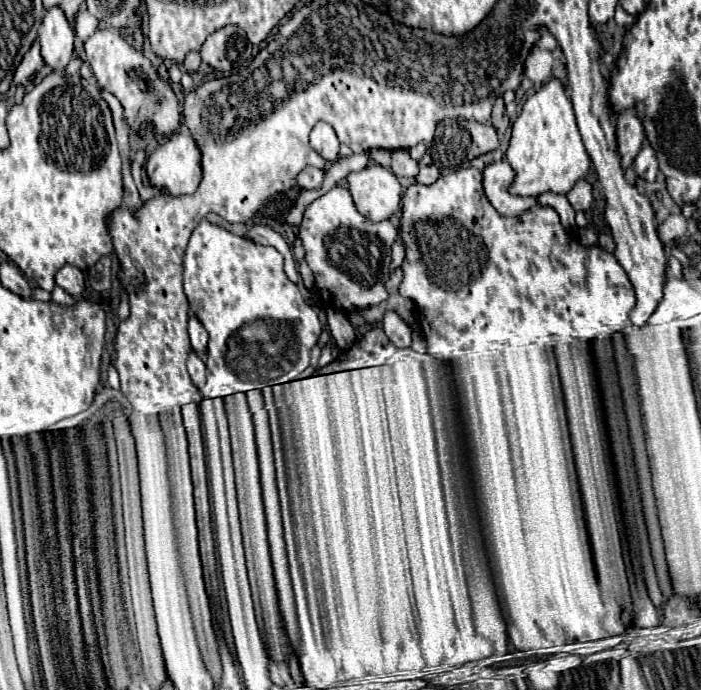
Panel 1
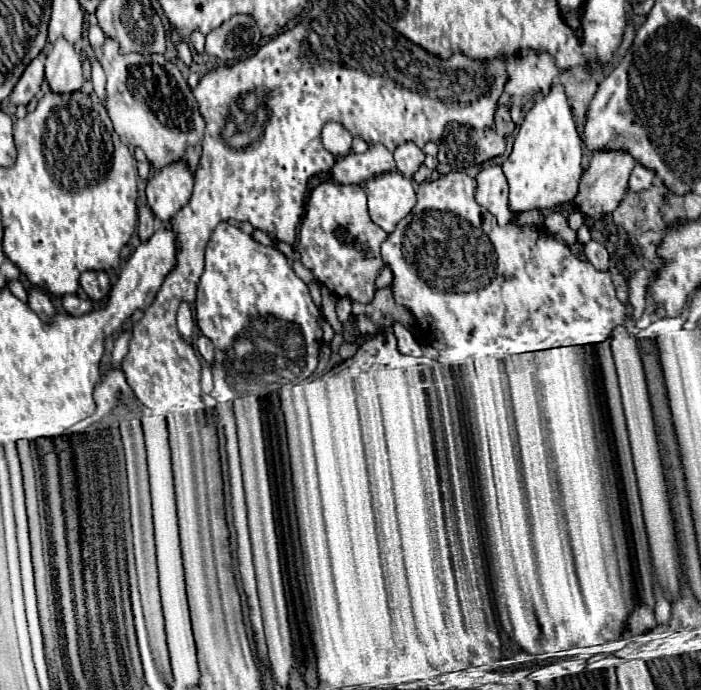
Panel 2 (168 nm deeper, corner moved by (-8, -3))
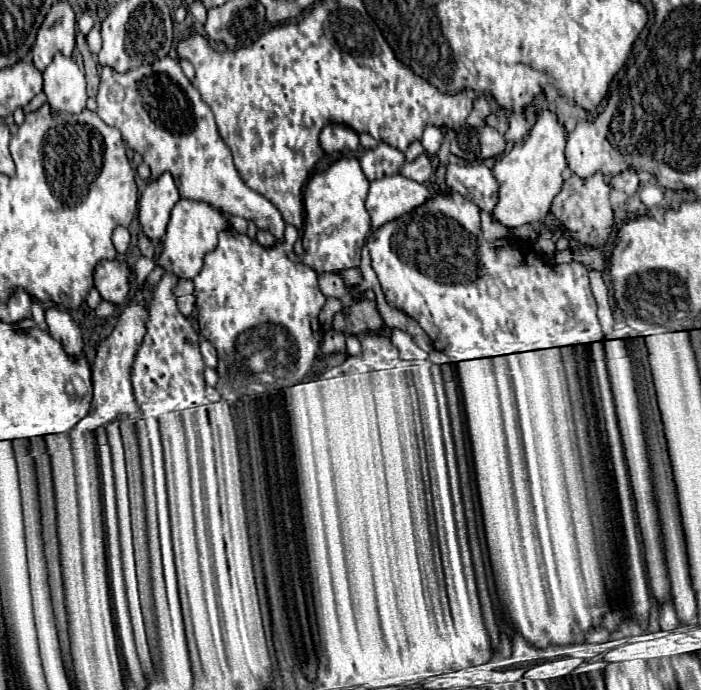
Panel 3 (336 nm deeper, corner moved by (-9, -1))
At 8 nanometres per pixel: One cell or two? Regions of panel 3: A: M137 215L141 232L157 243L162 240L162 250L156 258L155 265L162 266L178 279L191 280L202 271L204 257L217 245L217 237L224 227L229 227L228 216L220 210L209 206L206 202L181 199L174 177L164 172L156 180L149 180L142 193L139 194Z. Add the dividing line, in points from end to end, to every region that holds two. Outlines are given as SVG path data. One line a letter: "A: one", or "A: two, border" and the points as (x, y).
A: two, border (180, 198), (171, 209), (170, 218), (161, 239)

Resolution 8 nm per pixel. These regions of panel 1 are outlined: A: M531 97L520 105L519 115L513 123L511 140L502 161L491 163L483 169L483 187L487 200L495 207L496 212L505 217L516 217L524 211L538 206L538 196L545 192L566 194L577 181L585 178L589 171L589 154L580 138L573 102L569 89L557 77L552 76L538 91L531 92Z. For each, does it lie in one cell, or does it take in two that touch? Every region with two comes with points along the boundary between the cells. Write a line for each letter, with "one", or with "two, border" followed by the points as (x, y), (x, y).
A: two, border (504, 157), (515, 172), (514, 180), (509, 190), (513, 194), (537, 197)

